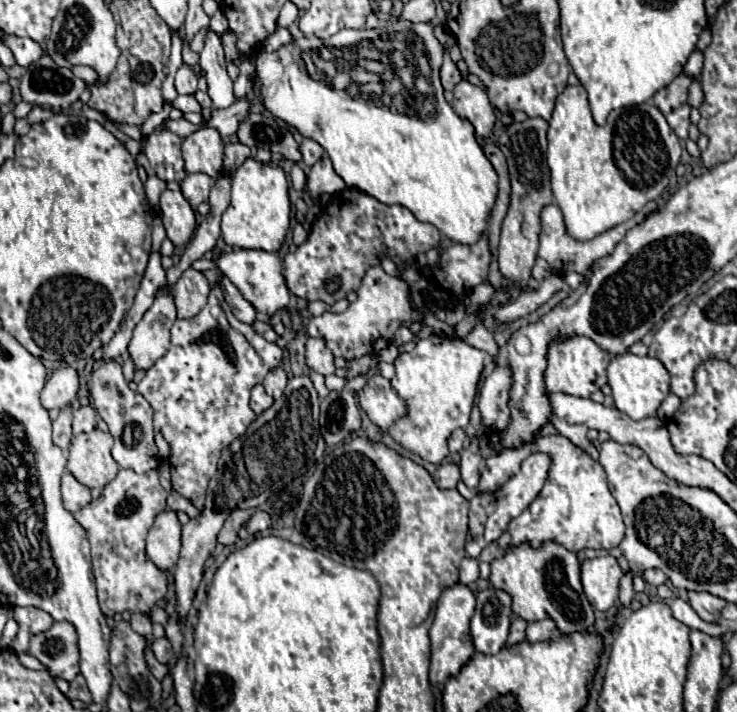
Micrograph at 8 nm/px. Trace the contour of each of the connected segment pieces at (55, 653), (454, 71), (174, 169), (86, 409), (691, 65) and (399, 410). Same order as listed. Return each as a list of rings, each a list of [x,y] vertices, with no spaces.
[[[54,622],[50,630],[32,636],[26,654],[38,658],[52,678],[72,682],[80,672],[76,630],[70,622]]]
[[[444,54],[444,64],[442,64],[442,68],[440,68],[440,78],[442,78],[444,90],[452,90],[452,88],[462,80],[456,64],[450,60],[448,54]]]
[[[156,128],[146,142],[144,154],[150,160],[152,172],[160,180],[176,180],[182,182],[186,178],[186,168],[184,168],[184,158],[182,158],[182,140],[168,130]]]
[[[90,404],[80,406],[80,408],[74,410],[72,414],[74,414],[74,420],[72,420],[74,434],[78,434],[78,432],[90,432],[90,430],[96,428],[96,418],[98,418],[98,414],[94,412],[94,408],[92,408]]]
[[[694,51],[684,65],[683,72],[693,78],[696,78],[701,72],[703,60],[703,52]]]
[[[380,374],[366,382],[362,392],[358,392],[358,400],[368,418],[382,430],[388,430],[394,420],[400,420],[408,412],[406,402],[398,396],[398,392],[394,392],[390,380]]]

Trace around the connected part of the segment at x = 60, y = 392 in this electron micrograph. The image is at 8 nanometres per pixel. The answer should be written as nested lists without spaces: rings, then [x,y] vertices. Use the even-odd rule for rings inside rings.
[[[58,368],[48,380],[40,394],[40,402],[46,410],[64,408],[76,400],[78,372],[74,368]]]

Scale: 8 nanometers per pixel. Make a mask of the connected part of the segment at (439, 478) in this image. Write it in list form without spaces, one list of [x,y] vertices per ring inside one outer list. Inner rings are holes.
[[[442,464],[438,466],[436,474],[434,474],[434,482],[438,484],[438,488],[456,488],[460,480],[460,472],[458,472],[458,466],[456,464]]]

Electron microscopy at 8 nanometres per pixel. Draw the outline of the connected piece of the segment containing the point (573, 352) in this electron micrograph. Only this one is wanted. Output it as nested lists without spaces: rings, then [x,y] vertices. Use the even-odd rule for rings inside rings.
[[[574,336],[570,340],[558,340],[550,344],[548,350],[548,368],[544,372],[546,390],[548,392],[566,392],[570,396],[588,398],[596,390],[600,390],[606,380],[606,366],[610,362],[610,354],[604,352],[600,346],[596,346],[586,336]]]

